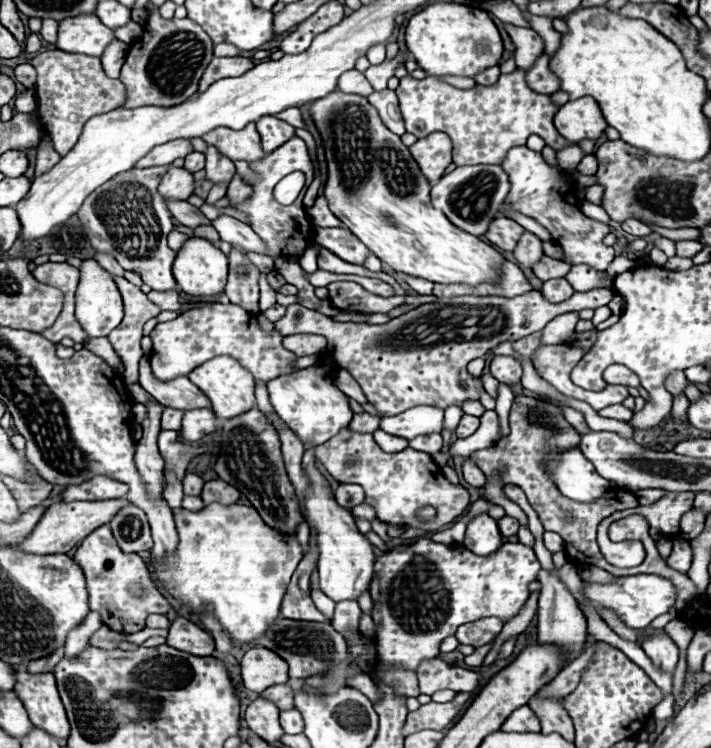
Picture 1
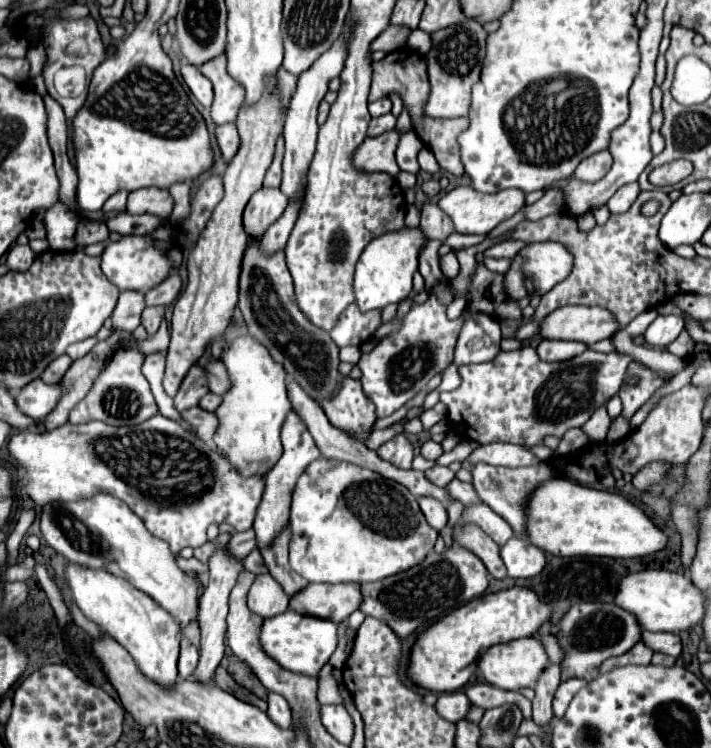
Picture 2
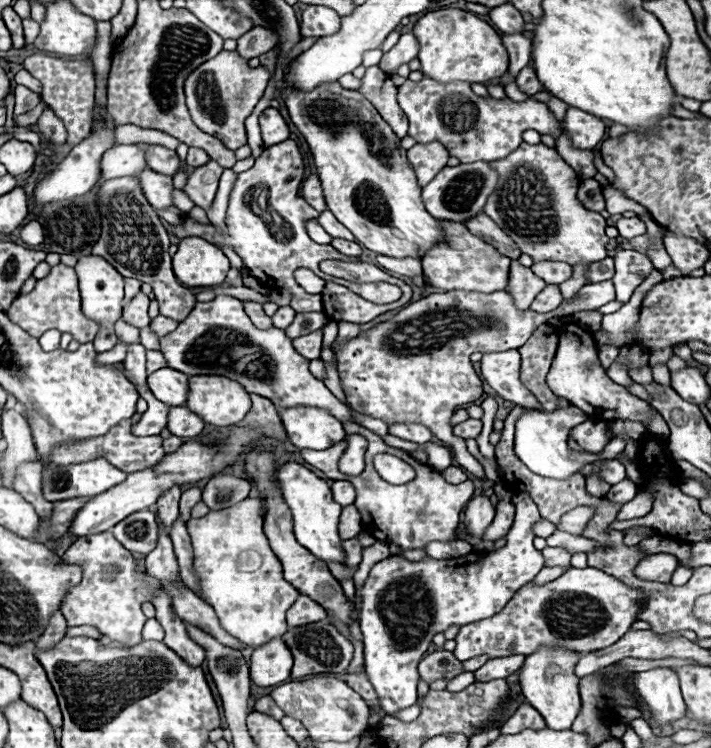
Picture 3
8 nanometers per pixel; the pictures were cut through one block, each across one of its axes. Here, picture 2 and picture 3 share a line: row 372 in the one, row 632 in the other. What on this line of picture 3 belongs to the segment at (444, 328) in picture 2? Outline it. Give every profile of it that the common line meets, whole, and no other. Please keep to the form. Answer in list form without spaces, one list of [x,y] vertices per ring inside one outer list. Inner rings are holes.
[[[518,492],[512,502],[516,506],[514,524],[506,536],[506,544],[492,554],[478,556],[470,552],[454,560],[426,558],[422,562],[386,558],[372,566],[358,590],[362,596],[360,630],[364,634],[366,672],[386,714],[416,704],[416,668],[436,632],[444,632],[452,624],[464,626],[494,616],[512,598],[516,588],[534,580],[542,570],[544,556],[532,544],[532,524],[540,520],[538,508],[528,492]]]

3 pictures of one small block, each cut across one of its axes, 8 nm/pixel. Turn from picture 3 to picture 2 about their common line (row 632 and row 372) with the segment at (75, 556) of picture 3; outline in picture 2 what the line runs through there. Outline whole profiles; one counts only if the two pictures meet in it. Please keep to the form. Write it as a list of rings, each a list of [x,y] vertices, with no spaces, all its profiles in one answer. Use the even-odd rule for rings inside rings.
[[[134,346],[118,348],[114,352],[114,356],[108,360],[106,368],[96,378],[92,390],[70,412],[70,422],[86,424],[90,420],[100,420],[100,422],[112,424],[112,426],[134,426],[134,424],[142,424],[144,420],[152,418],[158,412],[158,406],[150,392],[150,384],[140,370],[142,362],[144,362],[144,356]]]

